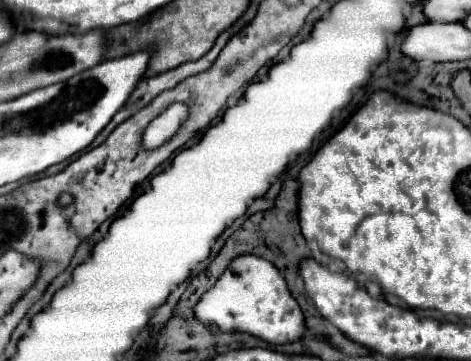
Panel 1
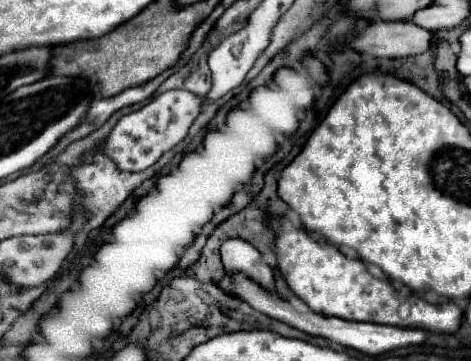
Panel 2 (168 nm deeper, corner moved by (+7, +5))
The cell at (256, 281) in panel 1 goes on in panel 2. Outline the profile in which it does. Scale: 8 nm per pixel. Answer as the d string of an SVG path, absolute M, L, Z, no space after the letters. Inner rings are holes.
M225 240L221 244L221 260L225 270L241 270L241 274L249 274L253 282L261 282L267 290L275 284L273 270L263 262L259 250L245 240Z

